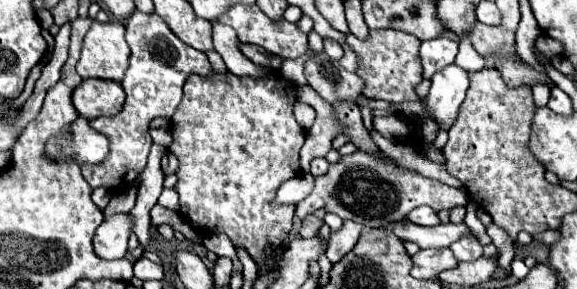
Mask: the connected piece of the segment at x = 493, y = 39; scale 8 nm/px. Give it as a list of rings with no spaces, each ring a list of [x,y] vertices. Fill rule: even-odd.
[[[478,21],[468,31],[468,37],[470,37],[470,43],[474,45],[474,49],[482,57],[486,57],[486,51],[490,51],[490,47],[498,47],[498,43],[510,43],[510,47],[514,47],[514,33],[502,35],[502,31],[498,31],[498,27],[484,25]]]

